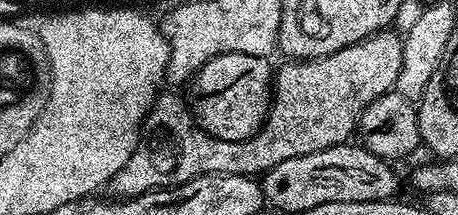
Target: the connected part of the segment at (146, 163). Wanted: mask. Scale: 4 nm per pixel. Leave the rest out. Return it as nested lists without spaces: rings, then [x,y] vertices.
[[[382,30],[375,33],[373,36],[369,36],[365,40],[355,42],[351,46],[347,46],[343,50],[335,50],[335,54],[327,54],[326,56],[320,56],[314,60],[293,60],[292,62],[285,62],[281,69],[276,69],[275,83],[271,88],[271,99],[269,101],[269,113],[265,115],[265,122],[262,124],[260,130],[255,133],[251,138],[246,140],[240,140],[239,142],[227,142],[223,138],[215,138],[210,132],[204,132],[198,124],[193,123],[193,114],[189,110],[189,105],[184,99],[181,100],[177,96],[172,96],[171,93],[162,91],[158,95],[157,99],[153,102],[153,107],[149,110],[149,115],[145,117],[143,124],[146,129],[157,128],[153,133],[146,135],[138,144],[137,149],[131,154],[131,158],[127,158],[127,162],[121,170],[113,175],[111,181],[111,189],[113,188],[112,195],[117,198],[128,198],[131,196],[141,196],[145,192],[156,192],[158,190],[164,190],[167,188],[177,188],[181,184],[191,182],[195,178],[200,176],[216,176],[218,174],[222,176],[247,176],[250,178],[257,178],[268,171],[273,166],[279,166],[279,163],[285,162],[290,158],[302,157],[304,154],[318,153],[319,150],[329,149],[331,146],[344,144],[352,136],[351,132],[356,133],[358,131],[358,120],[361,117],[364,108],[375,102],[377,98],[386,92],[390,91],[396,85],[397,82],[397,67],[401,64],[401,45],[403,43],[400,35],[396,36],[393,30]]]

